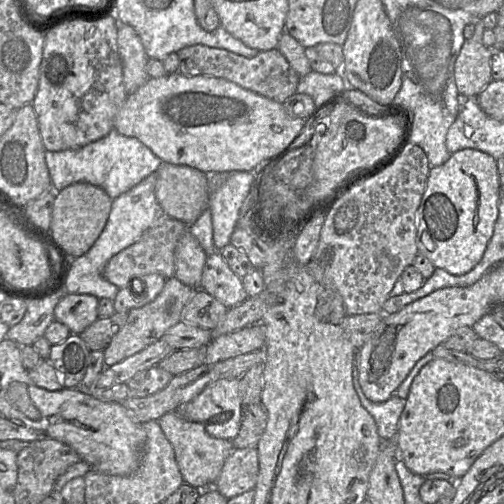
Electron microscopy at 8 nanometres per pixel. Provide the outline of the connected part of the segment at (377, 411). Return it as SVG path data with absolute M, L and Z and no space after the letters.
M357 349L352 367L354 388L359 396L362 406L375 420L380 438L382 440L395 439L406 400L398 397L396 394L393 394L387 401L381 403L375 403L369 400L364 395L359 384L358 365L359 355Z

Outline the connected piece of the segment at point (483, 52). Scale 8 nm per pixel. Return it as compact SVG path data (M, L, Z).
M475 17L475 31L470 39L466 39L454 65L454 77L459 94L467 97L477 97L491 82L491 59L493 50L482 42L484 27L481 18Z

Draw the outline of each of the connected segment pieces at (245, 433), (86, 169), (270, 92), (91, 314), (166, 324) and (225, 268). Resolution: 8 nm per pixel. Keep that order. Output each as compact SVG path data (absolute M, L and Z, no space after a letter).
M262 402L242 404L242 420L237 436L231 440L234 449L255 447L263 434L268 419L268 412Z
M116 130L107 136L77 149L45 152L45 162L51 179L51 188L59 192L67 186L85 182L102 188L111 199L129 191L155 172L162 161L138 139L127 137Z
M193 45L179 50L177 54L179 58L178 73L184 76L222 78L280 104L296 94L300 77L278 49L259 52L253 58L245 58L224 49Z
M66 294L54 309L54 319L79 335L98 317L99 299L90 294Z
M175 276L166 279L162 291L152 302L128 312L125 324L113 336L109 345L103 351L104 368L117 364L158 341L169 328L182 320L182 312L195 290L198 289L185 285Z
M219 250L207 256L201 289L227 308L237 306L248 298L242 279L231 270Z

